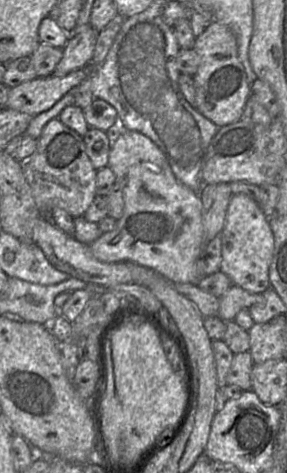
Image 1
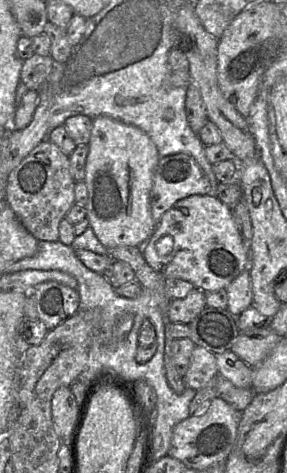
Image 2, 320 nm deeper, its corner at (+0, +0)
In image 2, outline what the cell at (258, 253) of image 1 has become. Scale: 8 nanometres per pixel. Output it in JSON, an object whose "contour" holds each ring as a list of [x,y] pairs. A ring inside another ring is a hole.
{"contour":[[[200,194],[183,198],[168,209],[141,252],[147,264],[165,279],[180,278],[204,292],[225,289],[250,264],[250,252],[241,238],[232,209],[214,196]]]}

